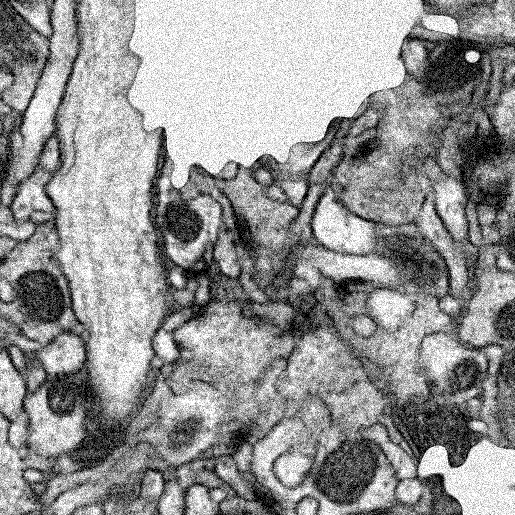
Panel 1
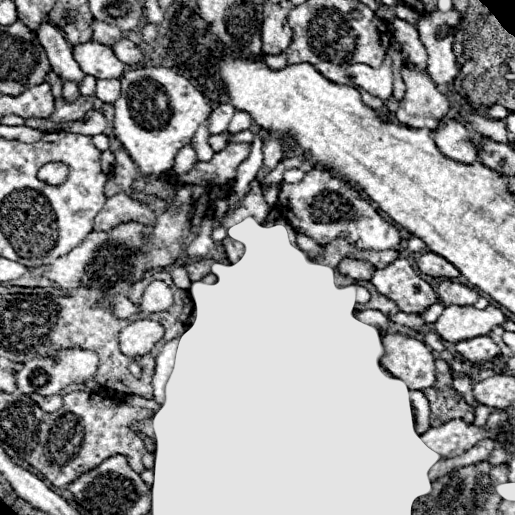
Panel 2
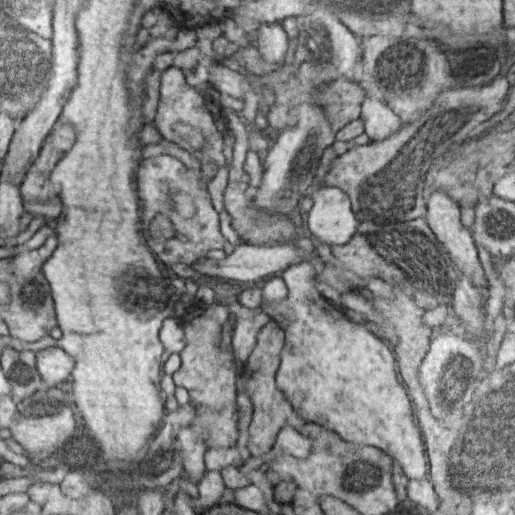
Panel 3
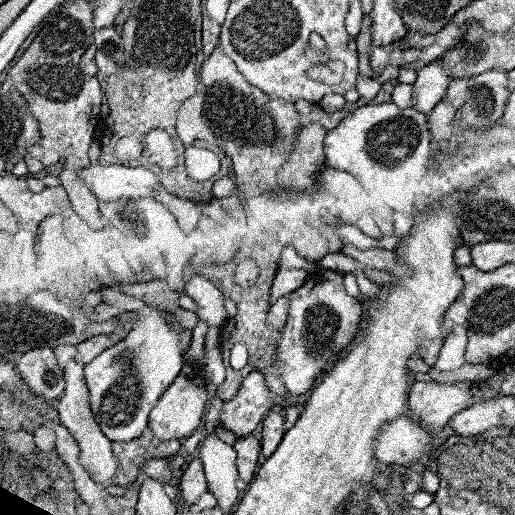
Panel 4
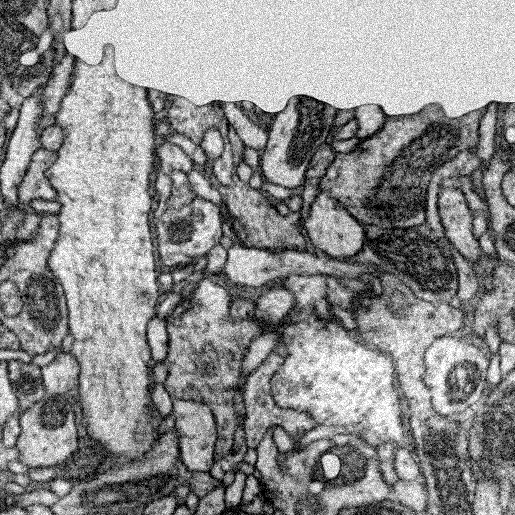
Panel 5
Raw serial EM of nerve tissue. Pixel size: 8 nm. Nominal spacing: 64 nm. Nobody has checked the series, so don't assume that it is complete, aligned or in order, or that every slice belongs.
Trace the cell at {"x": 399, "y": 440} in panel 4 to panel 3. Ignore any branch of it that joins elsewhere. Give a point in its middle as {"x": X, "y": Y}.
{"x": 64, "y": 138}

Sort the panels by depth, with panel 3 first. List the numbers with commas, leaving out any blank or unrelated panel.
3, 5, 1, 2, 4

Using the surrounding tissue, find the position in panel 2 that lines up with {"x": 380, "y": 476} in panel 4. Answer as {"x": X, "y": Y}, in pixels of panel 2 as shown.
{"x": 487, "y": 162}

